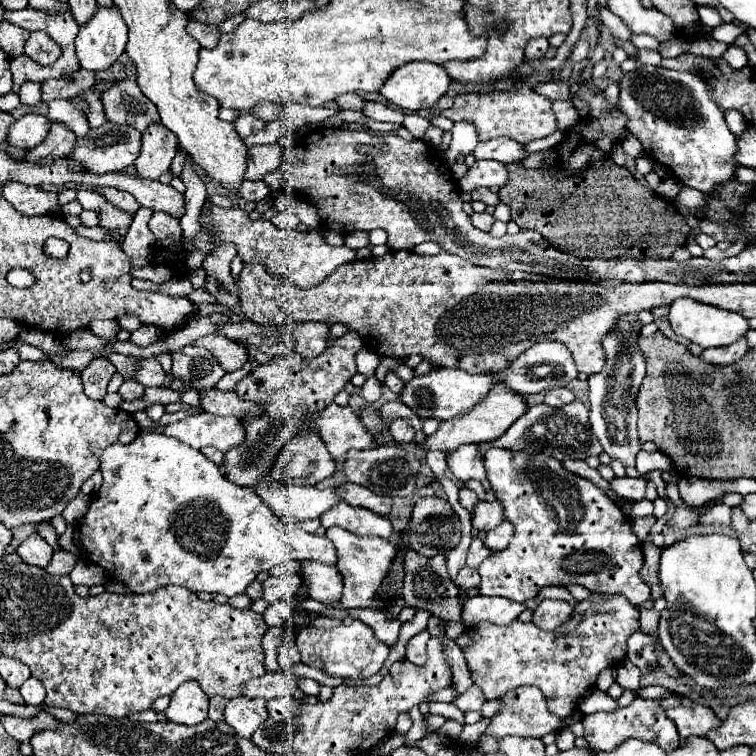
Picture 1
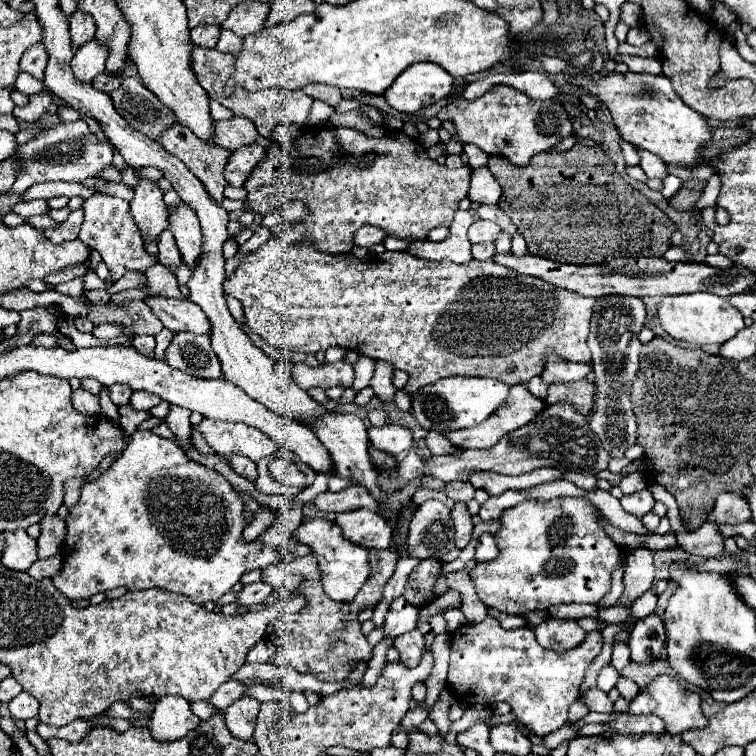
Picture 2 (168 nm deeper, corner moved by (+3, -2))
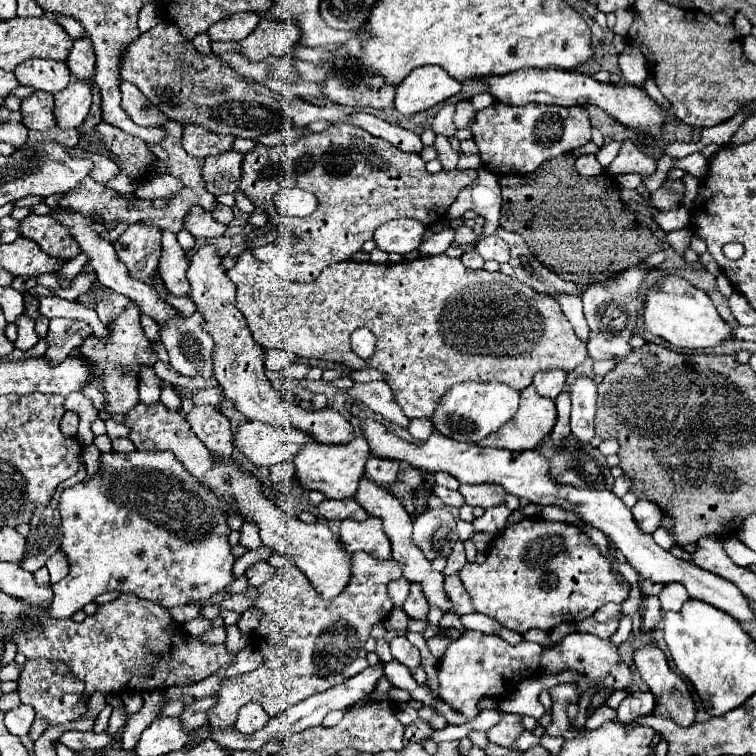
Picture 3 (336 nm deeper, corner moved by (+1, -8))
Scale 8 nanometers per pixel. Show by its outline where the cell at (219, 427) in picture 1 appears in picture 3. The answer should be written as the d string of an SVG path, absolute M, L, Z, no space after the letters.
M245 422L243 426L239 426L239 430L235 434L235 446L239 448L239 452L255 466L265 466L265 468L295 458L297 450L309 442L317 442L317 440L303 430L277 428L277 426L269 426L265 422Z

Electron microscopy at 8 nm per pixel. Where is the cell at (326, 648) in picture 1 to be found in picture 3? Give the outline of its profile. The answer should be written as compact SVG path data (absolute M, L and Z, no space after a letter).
M353 552L351 578L349 578L347 588L335 600L323 600L323 598L319 598L319 594L315 594L315 588L307 582L307 578L303 578L303 574L299 572L297 566L277 568L275 576L271 576L265 584L261 584L257 588L259 594L255 600L255 608L261 610L263 616L261 616L259 626L249 636L251 646L261 652L263 662L257 670L253 670L249 674L225 678L221 682L221 688L215 692L217 704L207 712L207 722L211 722L213 728L221 728L221 730L233 728L237 722L237 710L241 706L245 706L247 702L259 702L269 716L279 716L279 714L287 712L291 706L295 706L297 702L301 702L317 692L325 692L333 686L349 680L351 676L363 672L369 666L365 642L371 634L373 624L379 622L381 618L385 618L393 608L393 602L387 594L387 584L395 578L401 578L401 570L393 558L377 560L367 552Z

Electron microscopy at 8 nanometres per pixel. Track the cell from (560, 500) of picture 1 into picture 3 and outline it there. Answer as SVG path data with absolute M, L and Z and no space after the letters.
M525 518L497 534L491 542L491 550L487 550L485 562L481 566L467 562L459 572L459 578L473 600L475 612L497 618L501 624L519 634L533 628L551 632L563 622L579 622L593 616L603 604L621 604L627 600L631 590L627 580L617 580L613 576L609 560L599 552L585 532L573 524L547 522L543 518Z

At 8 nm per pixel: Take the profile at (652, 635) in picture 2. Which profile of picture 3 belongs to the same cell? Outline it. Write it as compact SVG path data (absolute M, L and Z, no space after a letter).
M649 596L645 600L645 610L643 610L643 626L653 628L661 620L661 604L657 596Z

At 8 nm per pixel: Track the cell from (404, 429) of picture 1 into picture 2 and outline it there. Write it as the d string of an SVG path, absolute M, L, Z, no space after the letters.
M389 424L389 426L383 426L383 428L369 428L367 430L369 434L369 442L391 454L391 456L397 456L405 450L409 450L413 446L413 436L411 436L411 430L405 428L405 426L397 426L397 424Z

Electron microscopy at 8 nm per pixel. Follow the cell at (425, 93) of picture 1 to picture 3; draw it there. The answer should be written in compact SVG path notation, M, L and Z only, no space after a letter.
M421 66L419 70L413 70L413 74L407 76L403 82L399 82L395 108L401 114L411 116L421 110L433 108L439 102L445 102L459 90L461 84L449 74L443 74L439 66Z

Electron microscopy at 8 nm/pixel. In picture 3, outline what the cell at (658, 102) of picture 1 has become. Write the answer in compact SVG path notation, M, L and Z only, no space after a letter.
M521 68L505 76L487 76L481 78L481 82L487 86L487 92L493 96L495 102L503 102L507 106L523 106L523 104L557 104L557 106L599 106L611 116L615 116L621 124L631 128L633 132L645 132L651 136L659 136L663 120L667 112L653 102L643 88L631 86L631 84L601 84L593 80L587 74L575 72L575 70L559 70L559 68Z

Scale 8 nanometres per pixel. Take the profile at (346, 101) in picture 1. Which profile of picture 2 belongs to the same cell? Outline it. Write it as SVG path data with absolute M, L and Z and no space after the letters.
M309 84L303 88L303 91L315 100L327 102L329 106L337 106L343 100L341 90L327 84Z

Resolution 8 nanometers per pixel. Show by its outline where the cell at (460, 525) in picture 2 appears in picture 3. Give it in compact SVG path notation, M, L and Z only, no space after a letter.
M457 542L457 544L455 544L455 548L453 548L453 552L451 552L451 554L449 554L449 558L447 558L447 566L445 566L443 574L445 574L445 576L457 574L465 564L467 564L467 558L465 558L463 542Z

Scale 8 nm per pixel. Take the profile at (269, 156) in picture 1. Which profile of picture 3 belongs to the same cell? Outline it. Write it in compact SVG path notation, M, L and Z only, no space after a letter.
M233 150L207 158L203 164L205 190L213 196L235 192L241 182L241 162L243 154Z

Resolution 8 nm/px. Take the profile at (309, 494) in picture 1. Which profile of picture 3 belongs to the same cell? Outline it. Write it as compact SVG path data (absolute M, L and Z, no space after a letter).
M211 404L195 406L189 414L189 424L193 426L193 432L203 440L203 444L209 446L209 450L221 458L229 458L233 452L231 444L231 428L229 428L229 418Z

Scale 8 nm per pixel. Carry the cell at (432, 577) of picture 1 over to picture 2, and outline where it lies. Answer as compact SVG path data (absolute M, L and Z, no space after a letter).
M437 558L421 560L409 574L403 598L413 606L423 606L435 592L439 574L441 574L441 562Z

